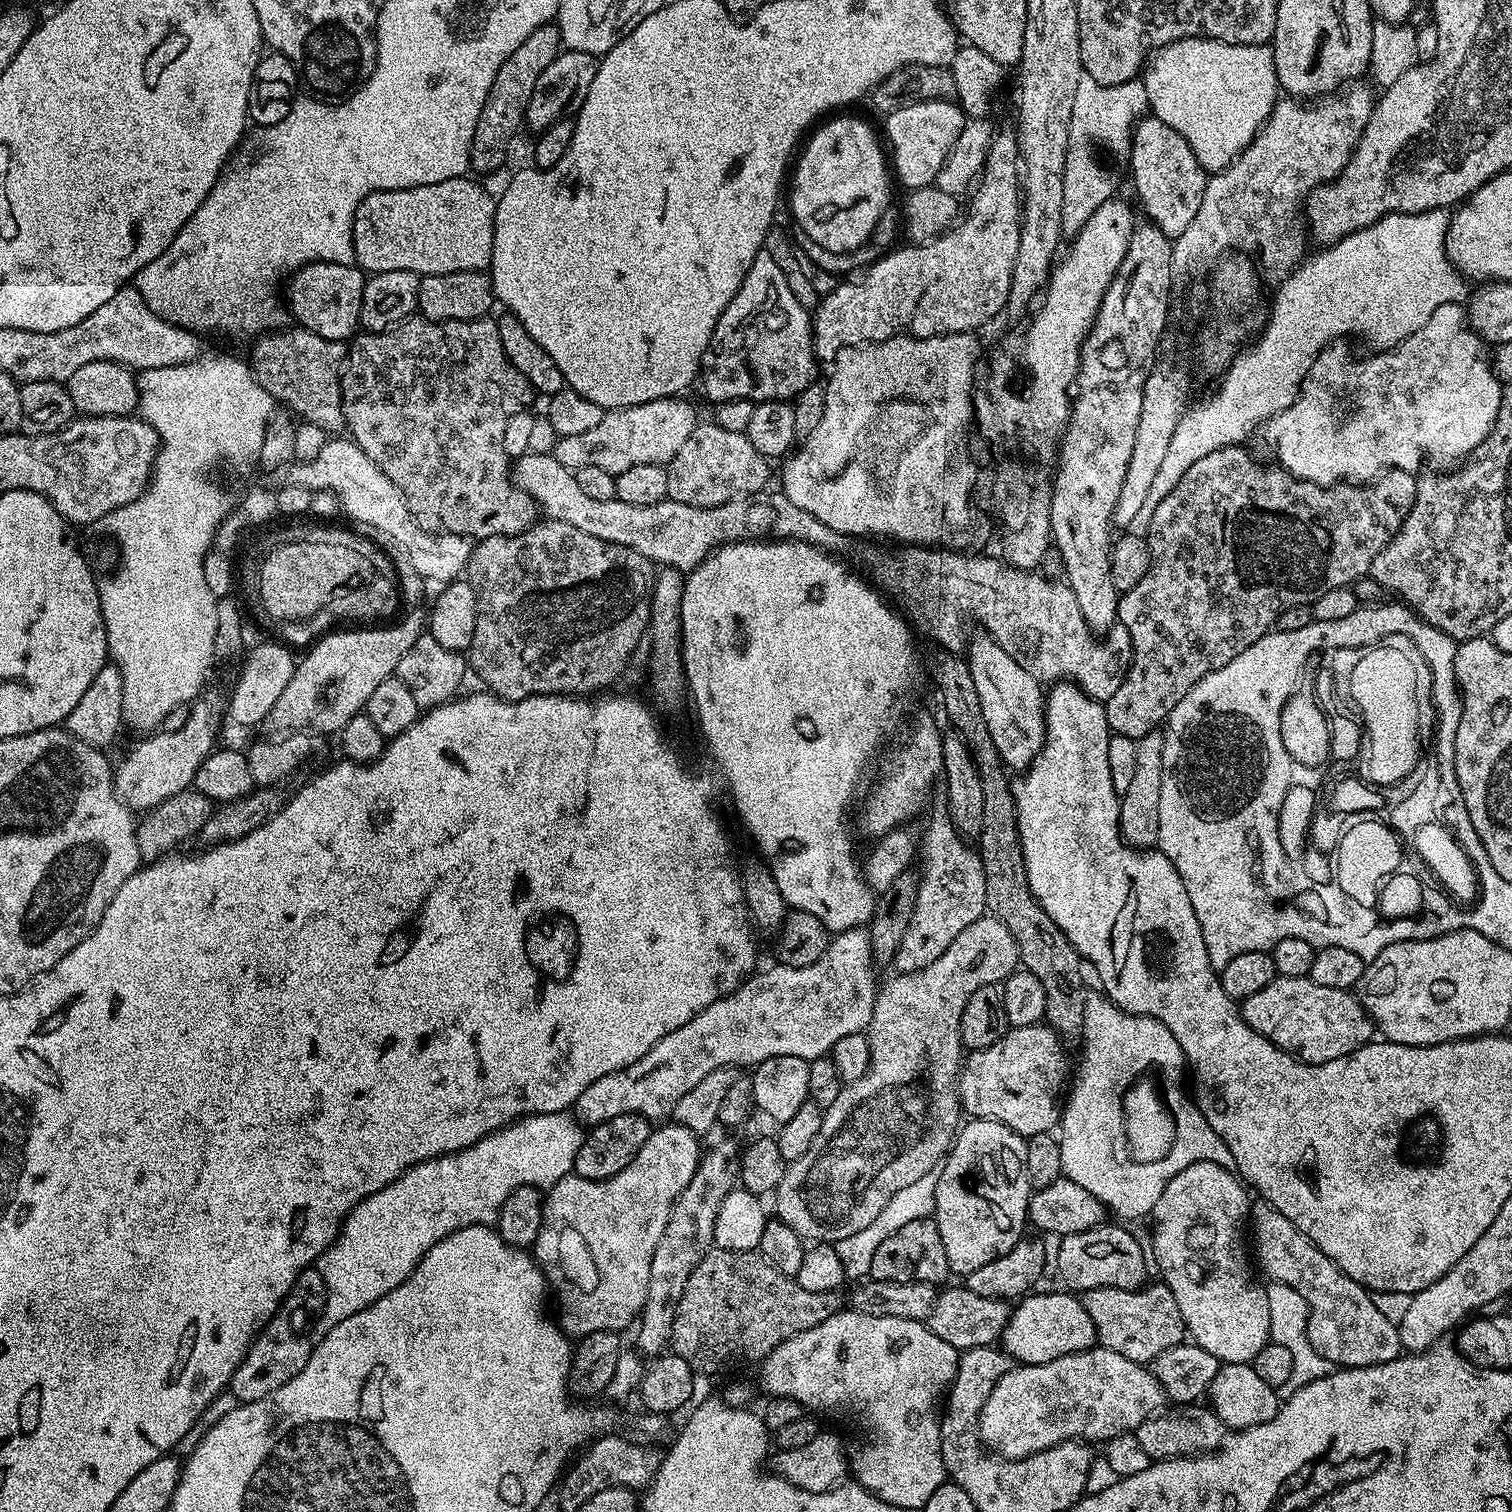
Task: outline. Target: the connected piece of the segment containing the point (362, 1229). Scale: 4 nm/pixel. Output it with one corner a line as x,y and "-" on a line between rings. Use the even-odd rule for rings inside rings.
567,1111
546,1114
534,1112
531,1116
521,1116
513,1124
491,1132
489,1136
484,1136
460,1152
423,1160
421,1164
407,1168
398,1179
382,1190
372,1192
352,1209
336,1241
320,1255
318,1267
326,1282
328,1297
324,1309
314,1321
315,1335
326,1335
334,1330
334,1326
338,1326
338,1322
350,1318
350,1314
366,1310
366,1306
378,1302
382,1294
390,1294
390,1290
402,1286
402,1282
408,1280
430,1246
442,1242
442,1238
466,1226
495,1225
502,1210
502,1202
506,1202
506,1198
510,1198
510,1194
518,1186
534,1186
541,1190
555,1186
562,1177
575,1169
576,1155
584,1138
581,1125

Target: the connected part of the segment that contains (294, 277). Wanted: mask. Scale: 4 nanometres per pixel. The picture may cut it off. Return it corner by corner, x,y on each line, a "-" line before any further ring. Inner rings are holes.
318,262
308,264
305,268
298,268
291,273
286,295
286,308
296,319
295,323
308,332
318,334
327,340
351,341
360,328
360,315
362,314
362,290
364,289
365,273
355,263
335,264
334,262

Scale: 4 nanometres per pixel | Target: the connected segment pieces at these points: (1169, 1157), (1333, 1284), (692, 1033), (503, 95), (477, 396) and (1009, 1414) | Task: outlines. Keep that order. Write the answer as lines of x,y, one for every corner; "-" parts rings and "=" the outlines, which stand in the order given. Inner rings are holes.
1097,994
1097,996
1089,995
1085,1001
1083,1010
1083,1030
1081,1032
1081,1045
1084,1044
1084,1050
1082,1052
1082,1058
1080,1060
1080,1066
1078,1072
1074,1074
1072,1083
1072,1092
1070,1098
1067,1102
1065,1101
1063,1112
1061,1113
1060,1119
1060,1149
1062,1150
1062,1164
1063,1177
1067,1180
1074,1181
1078,1183
1078,1186
1084,1190
1090,1190
1090,1194
1094,1194
1094,1198
1098,1198
1104,1203
1105,1209
1109,1213
1112,1212
1116,1216
1121,1216
1124,1220
1140,1220
1143,1218
1151,1217
1152,1211
1156,1208
1156,1203
1158,1198
1162,1198
1162,1190
1166,1187
1175,1176
1178,1175
1182,1170
1186,1170
1186,1166
1194,1166
1198,1162
1214,1162
1218,1166
1227,1168
1229,1170
1235,1169
1236,1163
1234,1162
1234,1154
1230,1154
1230,1150
1226,1146
1226,1142
1222,1142
1222,1138
1218,1138
1218,1134
1214,1134
1214,1130
1210,1126
1210,1122
1206,1122
1206,1118
1202,1114
1202,1110
1198,1105
1196,1105
1195,1099
1190,1095
1189,1089
1186,1087
1186,1061
1184,1059
1184,1051
1182,1046
1178,1046
1178,1038
1174,1038
1174,1034
1170,1034
1170,1030
1166,1030
1166,1026
1162,1026
1162,1022
1158,1022
1154,1018
1149,1016
1139,1016
1138,1014
1130,1014
1129,1012
1123,1012
1121,1008
1109,1000
1106,996
1102,994
-
1151,1068
1157,1068
1160,1071
1160,1076
1164,1079
1164,1084
1162,1083
1162,1095
1168,1105
1168,1110
1172,1114
1173,1120
1176,1122
1176,1137
1174,1142
1170,1146
1170,1150
1166,1154
1166,1158
1158,1158
1158,1162
1142,1162
1138,1163
1136,1160
1132,1159
1130,1153
1128,1153
1128,1139
1124,1133
1124,1106
1122,1103
1122,1097
1137,1080
1141,1079
=
1263,1198
1257,1201
1250,1208
1250,1240
1254,1245
1255,1263
1264,1267
1269,1281
1285,1284
1302,1294
1308,1307
1310,1346
1332,1366
1340,1368
1365,1368
1390,1362
1401,1355
1399,1327
1378,1310
1372,1301
1373,1293
1354,1278
1347,1276
1333,1260
1326,1258
1326,1254
1322,1254
1322,1250
1318,1250
1318,1246
1314,1246
1314,1242
1310,1242
1310,1238
1306,1238
1306,1234
1302,1234
1302,1230
1298,1230
1298,1226
1294,1226
1294,1222
1290,1222
1290,1218
1282,1215
1273,1204
=
863,927
835,933
829,939
822,958
818,958
818,962
810,966
788,968
785,964
777,963
775,967
749,975
740,987
731,989
719,1000
706,1006
706,1010
690,1018
686,1026
678,1026
678,1030
666,1034
658,1043
650,1046
650,1050
646,1050
646,1054
642,1054
638,1062
606,1074
598,1078
598,1082
586,1086
586,1090
582,1090
582,1094
576,1099
575,1119
581,1125
595,1126
610,1118
618,1118
618,1114
638,1114
656,1122
661,1118
671,1117
678,1100
714,1070
742,1070
747,1064
763,1066
770,1058
779,1056
793,1056
806,1061
817,1060
819,1056
831,1053
838,1038
846,1038
846,1034
864,1032
867,1029
874,1010
878,983
872,977
874,963
870,938
=
549,22
538,26
502,62
502,70
498,70
494,78
494,86
490,86
490,94
482,106
482,114
478,114
478,126
474,126
474,138
472,139
472,151
470,153
470,168
476,172
496,172
504,164
504,159
508,156
508,143
516,136
520,124
525,123
524,111
530,102
530,94
534,94
534,82
538,82
538,74
554,62
554,58
562,51
562,41
560,39
560,29
555,23
=
416,314
404,321
403,324
397,324
396,327
388,329
387,332
364,332
357,335
351,341
350,347
346,352
346,359
342,365
340,374
340,393
342,394
342,414
344,415
344,426
347,435
356,443
398,486
410,514
416,520
418,526
422,526
428,532
454,534
463,536
472,542
479,542
490,538
491,536
513,536
519,532
526,532
538,520
538,509
534,498
530,498
526,493
516,487
510,475
510,460
504,455
502,446
502,430
504,421
508,417
531,409
532,396
534,389
518,370
506,358
502,350
502,338
498,338
498,326
496,320
492,318
481,318
478,320
446,320
443,323
435,320
426,320
423,315
=
1097,1346
1078,1354
1054,1358
1054,1362
1009,1367
1008,1372
1002,1374
990,1390
982,1406
978,1431
985,1449
1006,1460
1021,1460
1067,1440
1107,1442
1118,1434
1135,1433
1142,1422
1157,1415
1165,1404
1162,1386
1151,1370
1143,1364
1130,1362
1130,1358
1122,1358
1122,1354
1114,1354
1114,1350

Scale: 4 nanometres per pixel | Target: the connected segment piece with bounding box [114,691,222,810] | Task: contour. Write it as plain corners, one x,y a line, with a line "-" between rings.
205,691
191,703
189,717
174,733
157,731
145,735
128,752
128,757
114,768
116,794
133,810
151,810
174,794
192,787
192,779
202,762
217,747
216,731
220,728
222,696

